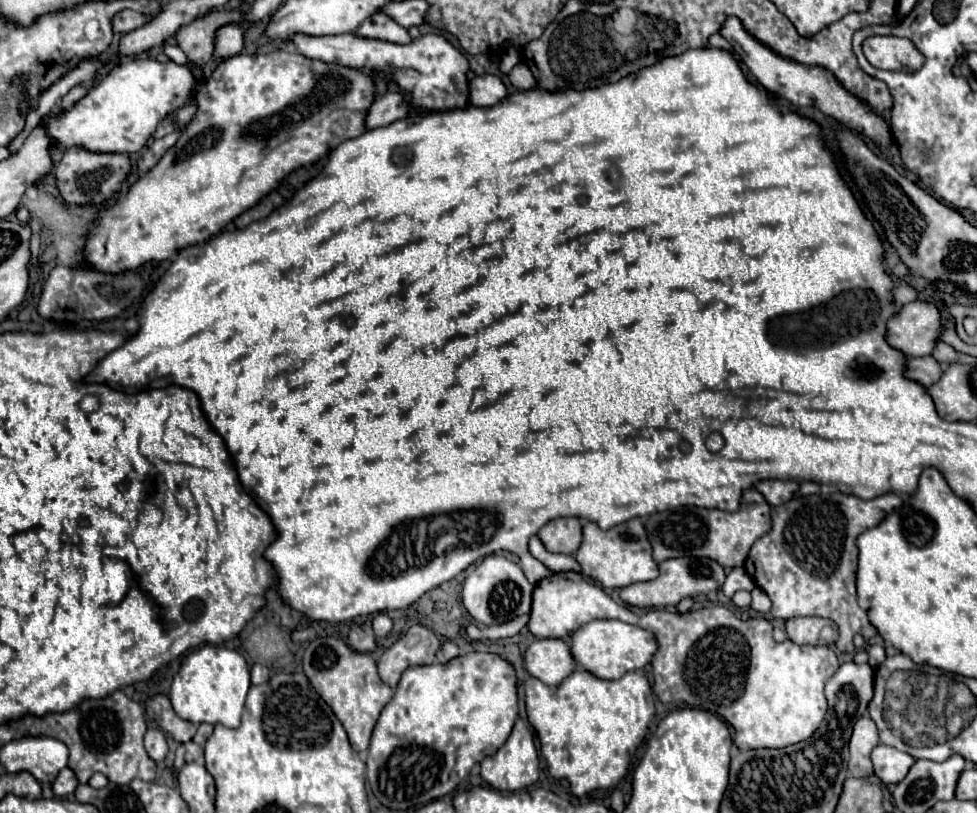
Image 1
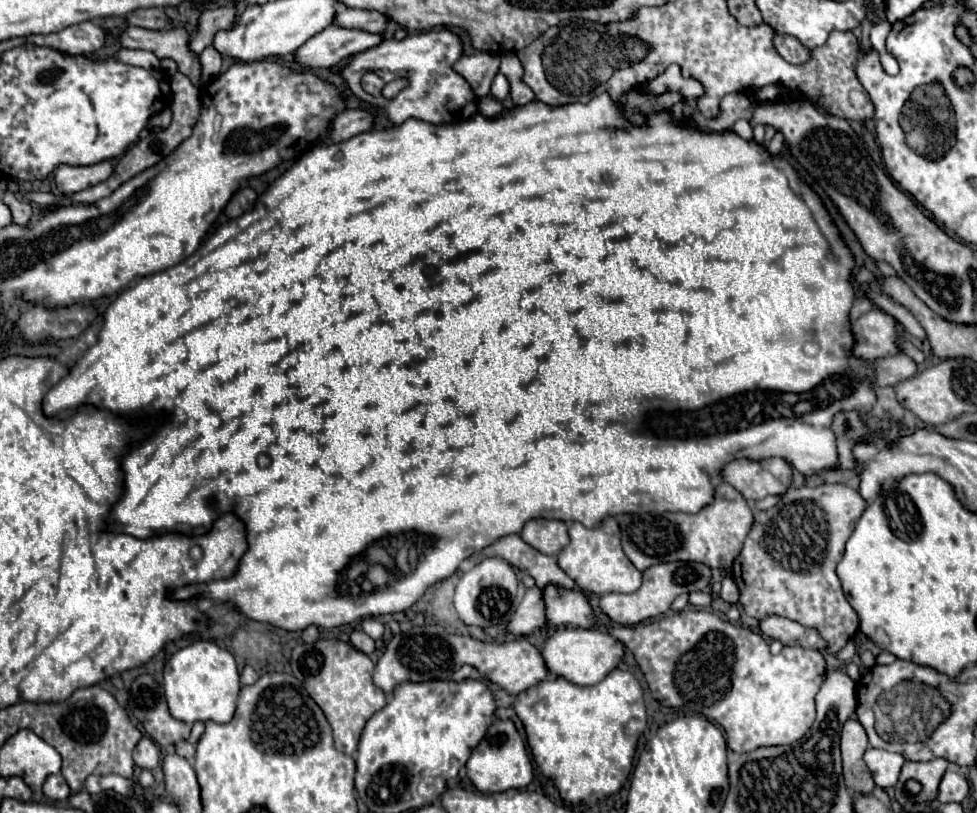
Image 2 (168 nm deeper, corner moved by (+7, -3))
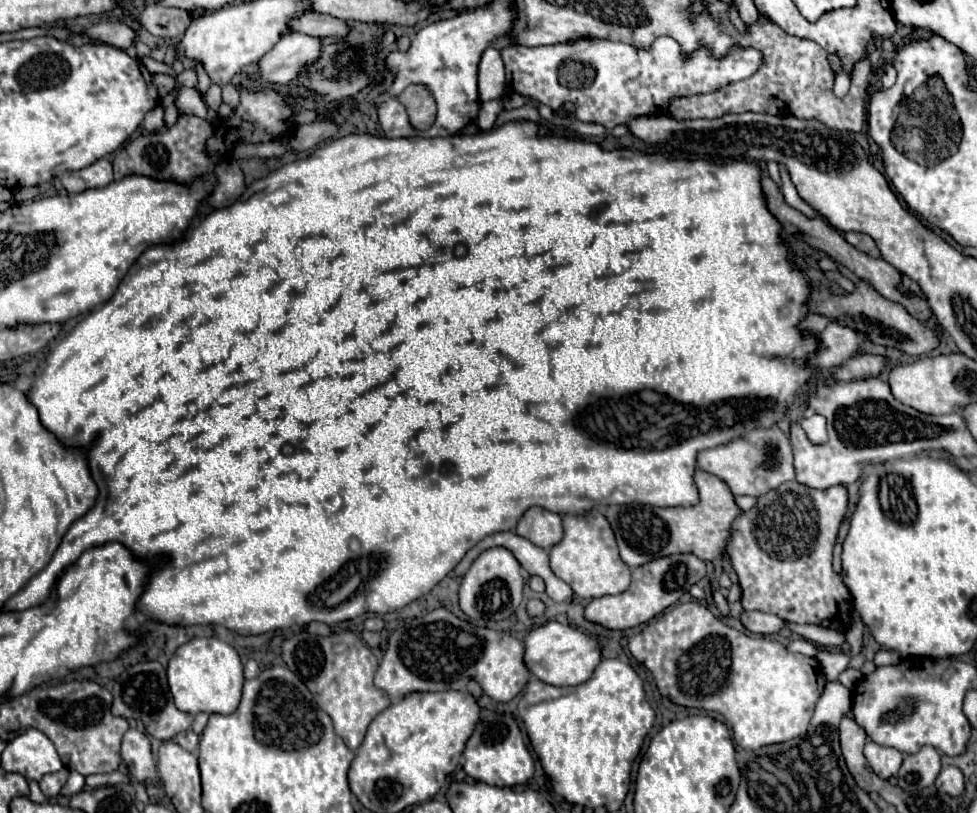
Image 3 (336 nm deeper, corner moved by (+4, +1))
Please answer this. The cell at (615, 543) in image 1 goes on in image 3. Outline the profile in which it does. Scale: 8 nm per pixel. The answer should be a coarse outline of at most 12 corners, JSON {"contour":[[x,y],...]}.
{"contour":[[563,516],[551,570],[579,598],[621,594],[631,568],[609,520]]}

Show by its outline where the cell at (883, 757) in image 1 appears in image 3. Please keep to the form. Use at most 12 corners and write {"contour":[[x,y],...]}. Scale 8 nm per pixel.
{"contour":[[875,742],[865,744],[873,772],[889,780],[903,762],[903,752]]}

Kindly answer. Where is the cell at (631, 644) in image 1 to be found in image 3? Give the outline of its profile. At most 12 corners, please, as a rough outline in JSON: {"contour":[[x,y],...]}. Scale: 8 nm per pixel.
{"contour":[[549,620],[525,638],[525,664],[543,682],[577,686],[601,646]]}

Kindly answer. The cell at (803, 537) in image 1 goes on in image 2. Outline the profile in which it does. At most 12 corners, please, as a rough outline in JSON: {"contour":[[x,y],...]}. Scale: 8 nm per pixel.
{"contour":[[792,486],[732,570],[744,612],[858,630],[836,564],[866,502]]}

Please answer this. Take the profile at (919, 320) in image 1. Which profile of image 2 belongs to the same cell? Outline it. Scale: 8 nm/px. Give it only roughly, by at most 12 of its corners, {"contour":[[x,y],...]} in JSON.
{"contour":[[882,310],[850,326],[850,354],[872,362],[898,352],[896,320]]}

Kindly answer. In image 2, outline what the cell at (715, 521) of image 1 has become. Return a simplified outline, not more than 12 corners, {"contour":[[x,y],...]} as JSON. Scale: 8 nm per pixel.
{"contour":[[720,482],[698,514],[622,514],[626,558],[732,566],[754,522]]}

